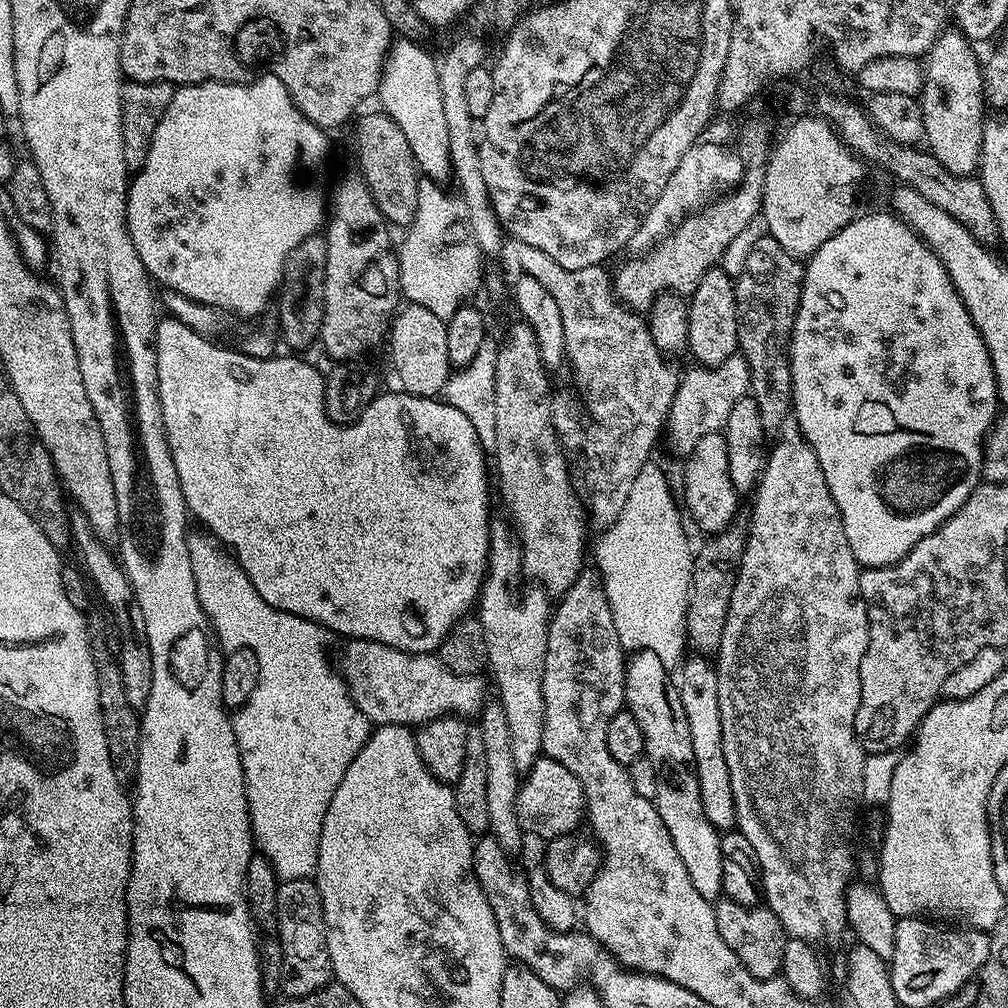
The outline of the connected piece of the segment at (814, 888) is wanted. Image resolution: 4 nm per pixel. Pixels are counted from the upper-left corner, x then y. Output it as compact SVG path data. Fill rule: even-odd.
M786 422L780 427L778 435L775 437L776 445L771 445L764 461L764 473L760 475L760 480L754 489L756 501L752 504L752 521L746 524L746 539L744 541L744 553L740 559L740 568L736 571L736 581L734 582L734 594L730 594L730 610L726 614L726 626L722 630L722 642L720 650L714 657L716 673L718 674L718 710L722 710L722 748L726 750L726 766L730 770L730 786L734 790L734 806L736 807L736 828L742 834L746 834L746 839L750 841L750 846L754 846L754 854L758 854L758 862L762 870L762 882L764 883L763 903L782 922L785 932L793 940L804 940L813 946L820 944L832 944L848 928L848 915L846 914L846 896L848 886L853 883L852 876L852 851L856 848L856 815L862 809L864 791L862 790L862 766L864 765L865 751L860 740L856 736L854 718L858 714L860 705L860 667L862 658L868 649L868 606L869 601L862 594L860 589L860 574L862 566L854 558L854 550L850 550L850 542L846 542L846 530L842 522L842 514L830 494L830 486L826 486L826 474L822 474L822 466L814 454L814 450L806 442L804 435L800 433L800 427L795 422Z

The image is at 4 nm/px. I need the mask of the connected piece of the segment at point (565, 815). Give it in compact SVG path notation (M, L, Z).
M541 755L533 762L526 775L520 781L520 793L516 809L518 822L525 833L541 836L544 842L553 840L555 836L564 836L567 832L575 832L581 827L586 816L584 807L584 787L574 778L573 769L560 765Z

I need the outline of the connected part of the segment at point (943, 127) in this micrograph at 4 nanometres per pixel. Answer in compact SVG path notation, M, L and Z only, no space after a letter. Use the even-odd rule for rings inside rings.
M945 30L933 42L922 68L922 95L919 97L927 151L955 176L970 176L979 169L982 130L986 119L984 70L976 57L973 41L959 30Z

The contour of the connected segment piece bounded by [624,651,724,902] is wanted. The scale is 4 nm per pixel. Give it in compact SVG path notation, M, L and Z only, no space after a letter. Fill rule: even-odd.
M633 652L627 657L625 670L625 698L627 711L638 718L638 726L642 726L644 735L644 756L654 766L658 774L658 794L654 801L658 814L678 849L678 855L686 865L686 874L690 874L690 882L694 882L694 890L702 894L702 898L713 902L721 899L722 886L722 850L720 849L721 833L712 825L702 808L702 790L698 782L698 774L694 766L694 746L690 746L690 726L686 722L686 710L682 710L682 698L679 687L668 681L670 669L658 658L658 654L649 652Z

